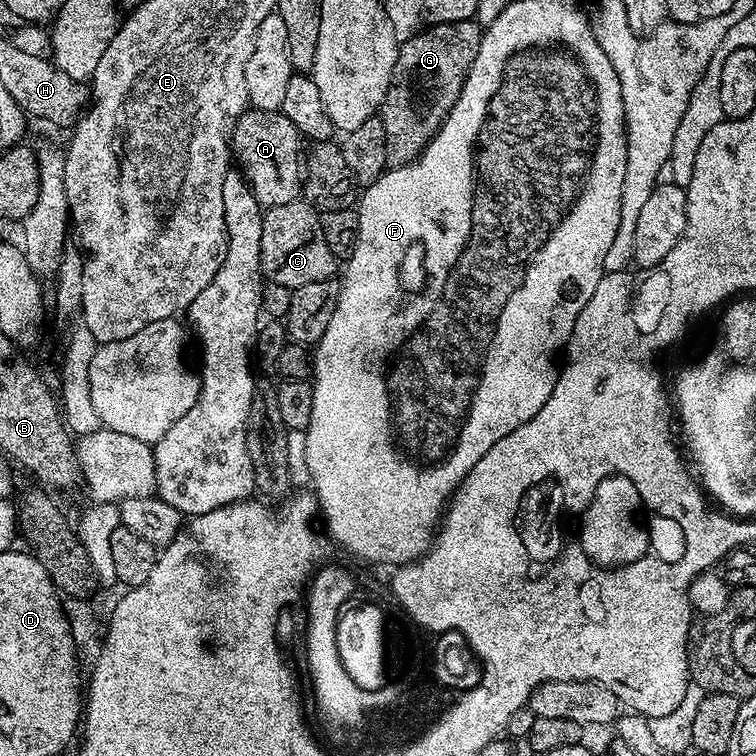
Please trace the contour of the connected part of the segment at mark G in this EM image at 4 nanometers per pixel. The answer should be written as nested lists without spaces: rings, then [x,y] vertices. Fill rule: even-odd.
[[[475,19],[433,24],[398,47],[392,81],[378,109],[386,126],[388,158],[393,165],[411,164],[438,134],[444,119],[458,102],[464,80],[478,54],[482,28]]]

